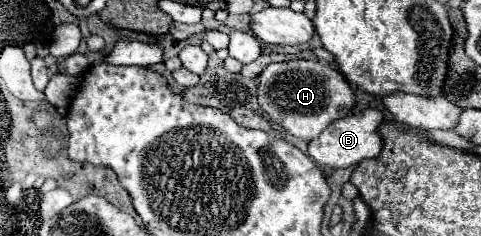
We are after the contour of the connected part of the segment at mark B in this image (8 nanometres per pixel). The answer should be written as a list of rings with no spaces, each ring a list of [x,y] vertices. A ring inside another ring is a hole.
[[[364,110],[360,114],[336,120],[316,140],[308,142],[308,156],[320,166],[328,166],[328,168],[348,168],[362,162],[364,158],[370,156],[374,158],[382,148],[382,140],[378,138],[380,122],[382,122],[382,112],[378,110]]]

